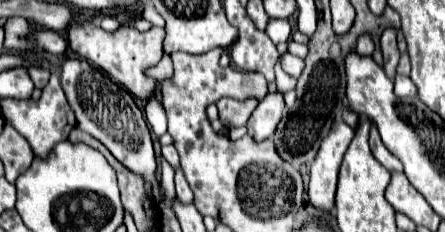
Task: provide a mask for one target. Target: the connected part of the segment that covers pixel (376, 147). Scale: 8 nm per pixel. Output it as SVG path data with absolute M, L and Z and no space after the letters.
M371 122L371 136L369 136L369 146L371 146L371 152L373 152L373 156L387 168L387 170L403 170L403 164L399 164L399 158L395 158L387 148L385 148L385 144L383 144L383 140L381 140L381 136L379 136L379 132L377 132L377 128L375 128L375 124Z

